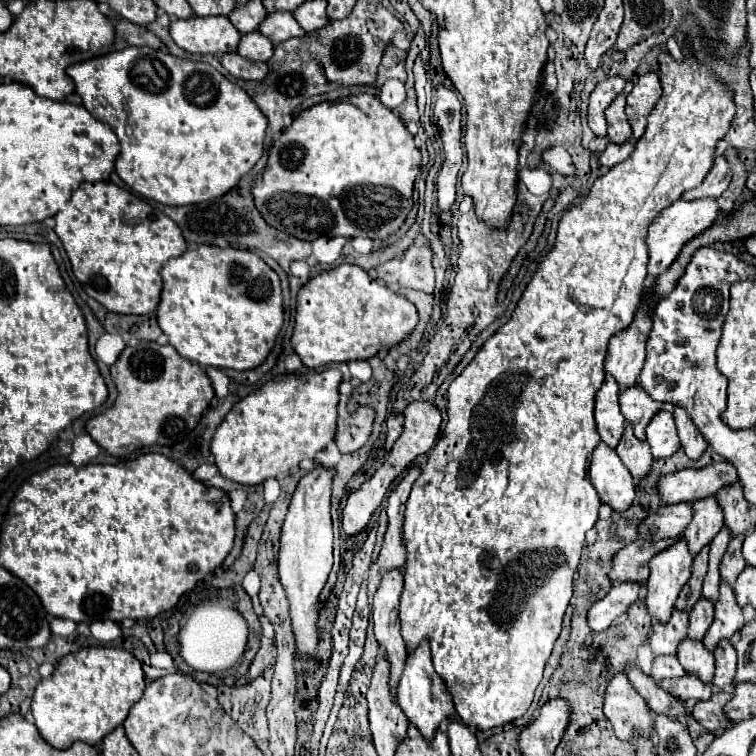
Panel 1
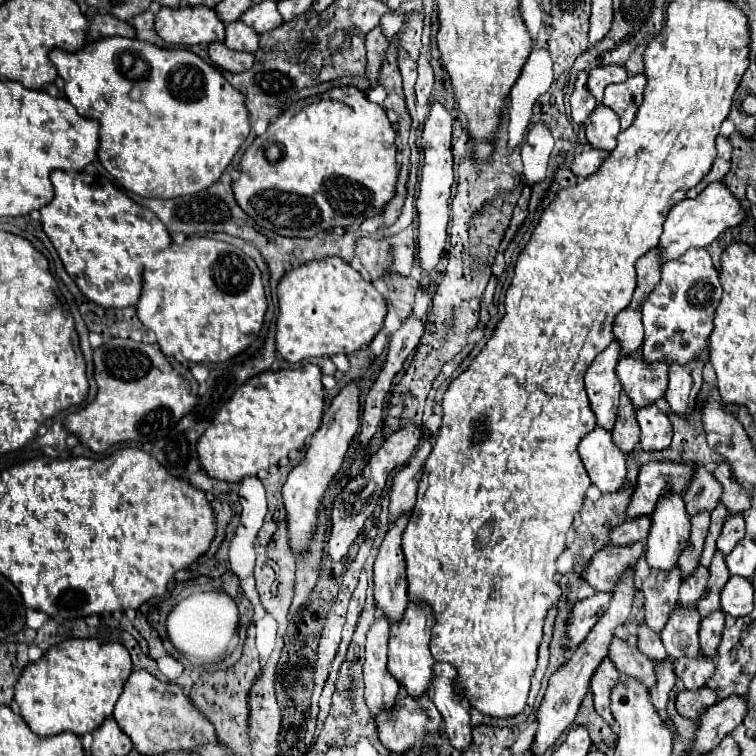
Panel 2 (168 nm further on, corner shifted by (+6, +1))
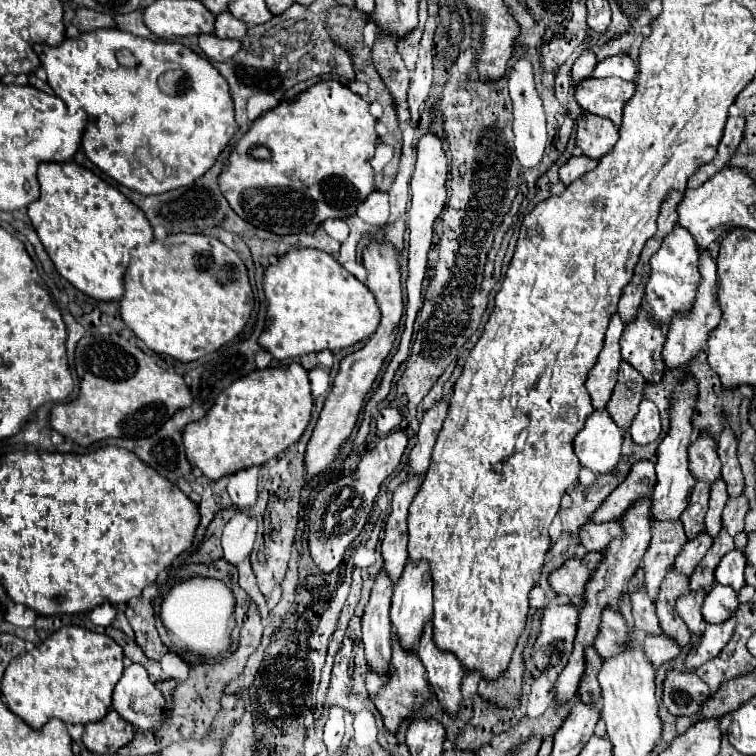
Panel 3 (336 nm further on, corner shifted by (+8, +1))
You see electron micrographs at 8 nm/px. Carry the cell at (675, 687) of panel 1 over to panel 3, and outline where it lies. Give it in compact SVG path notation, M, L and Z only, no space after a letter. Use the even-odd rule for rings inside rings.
M735 617L727 619L721 625L707 625L703 635L699 637L699 643L695 643L691 647L691 651L687 653L685 659L685 669L687 671L695 671L697 667L705 665L707 661L711 661L715 655L719 655L719 651L727 645L727 641L731 639L735 629Z

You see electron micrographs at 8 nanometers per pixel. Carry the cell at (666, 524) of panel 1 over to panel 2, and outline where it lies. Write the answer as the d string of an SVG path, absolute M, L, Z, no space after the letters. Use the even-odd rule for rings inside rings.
M647 515L627 519L627 523L617 525L615 529L609 531L609 539L613 545L631 545L635 541L643 543L649 535L649 527L651 527L651 519Z

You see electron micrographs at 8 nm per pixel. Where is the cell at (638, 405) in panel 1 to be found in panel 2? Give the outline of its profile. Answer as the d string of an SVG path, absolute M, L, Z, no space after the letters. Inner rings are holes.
M621 357L617 363L617 375L631 397L635 409L655 403L667 389L667 363L647 363L643 357Z

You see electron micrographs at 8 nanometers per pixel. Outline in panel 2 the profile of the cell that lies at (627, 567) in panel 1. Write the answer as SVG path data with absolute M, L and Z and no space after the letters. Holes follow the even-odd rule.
M633 543L625 547L605 545L601 551L597 551L591 557L581 577L595 591L613 591L617 577L621 577L623 571L635 565L641 553L643 553L643 543Z

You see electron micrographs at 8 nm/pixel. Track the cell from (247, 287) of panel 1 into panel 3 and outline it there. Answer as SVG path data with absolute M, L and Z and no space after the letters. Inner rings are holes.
M175 233L165 241L133 249L125 273L125 295L121 299L121 319L155 353L171 355L179 361L195 361L233 341L247 325L255 299L243 259L215 237Z

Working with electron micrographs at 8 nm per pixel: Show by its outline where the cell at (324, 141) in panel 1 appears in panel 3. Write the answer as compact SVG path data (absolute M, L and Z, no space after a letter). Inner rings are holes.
M321 81L299 93L293 101L283 101L275 109L251 123L251 129L237 141L229 155L229 167L219 175L219 189L233 207L233 211L255 227L267 229L275 235L315 233L325 219L347 219L359 203L375 191L375 171L371 159L379 135L375 131L377 119L369 111L369 101L355 95L349 87L337 81ZM263 147L263 159L251 155L253 149Z

